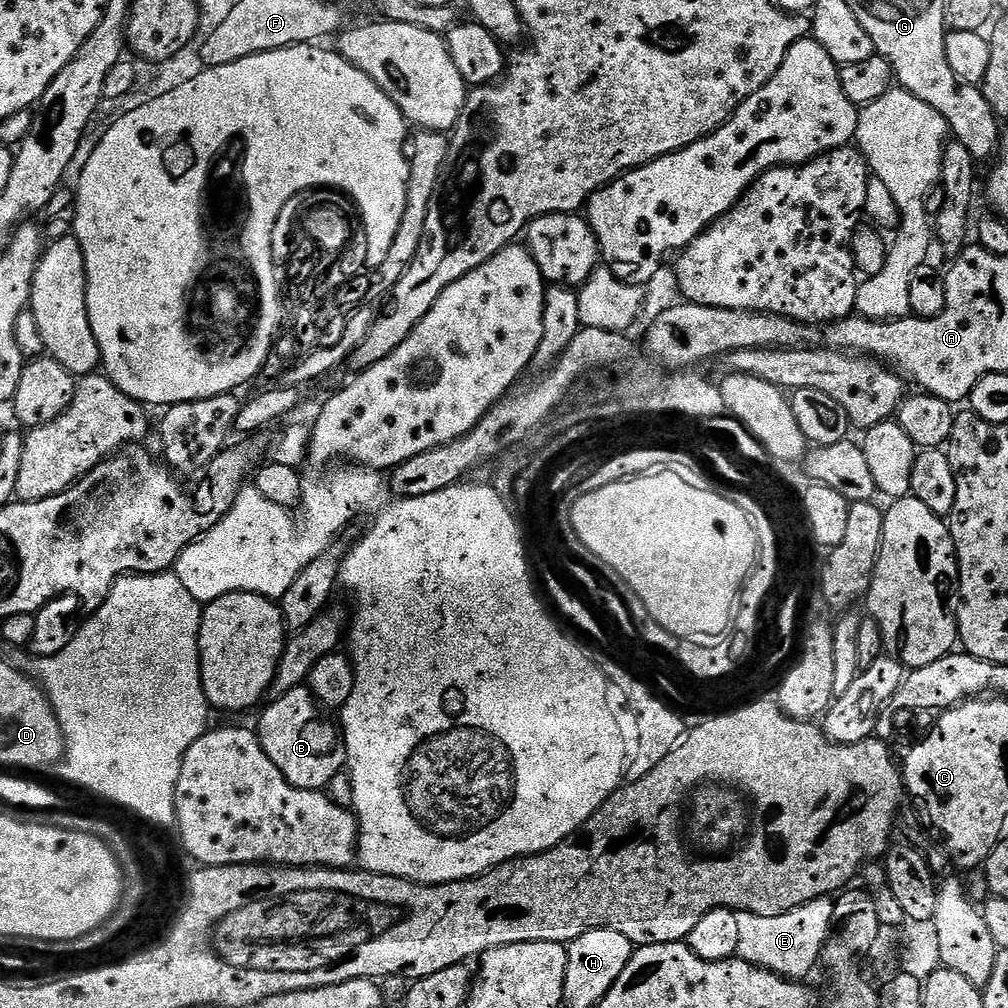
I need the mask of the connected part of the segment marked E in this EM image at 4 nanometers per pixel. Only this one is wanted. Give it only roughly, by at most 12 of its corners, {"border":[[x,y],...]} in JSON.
{"border":[[819,896],[766,918],[738,912],[741,960],[803,981],[834,915]]}

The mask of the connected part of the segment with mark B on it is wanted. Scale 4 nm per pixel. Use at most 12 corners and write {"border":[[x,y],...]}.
{"border":[[307,687],[260,716],[262,750],[296,788],[319,792],[346,757]]}

